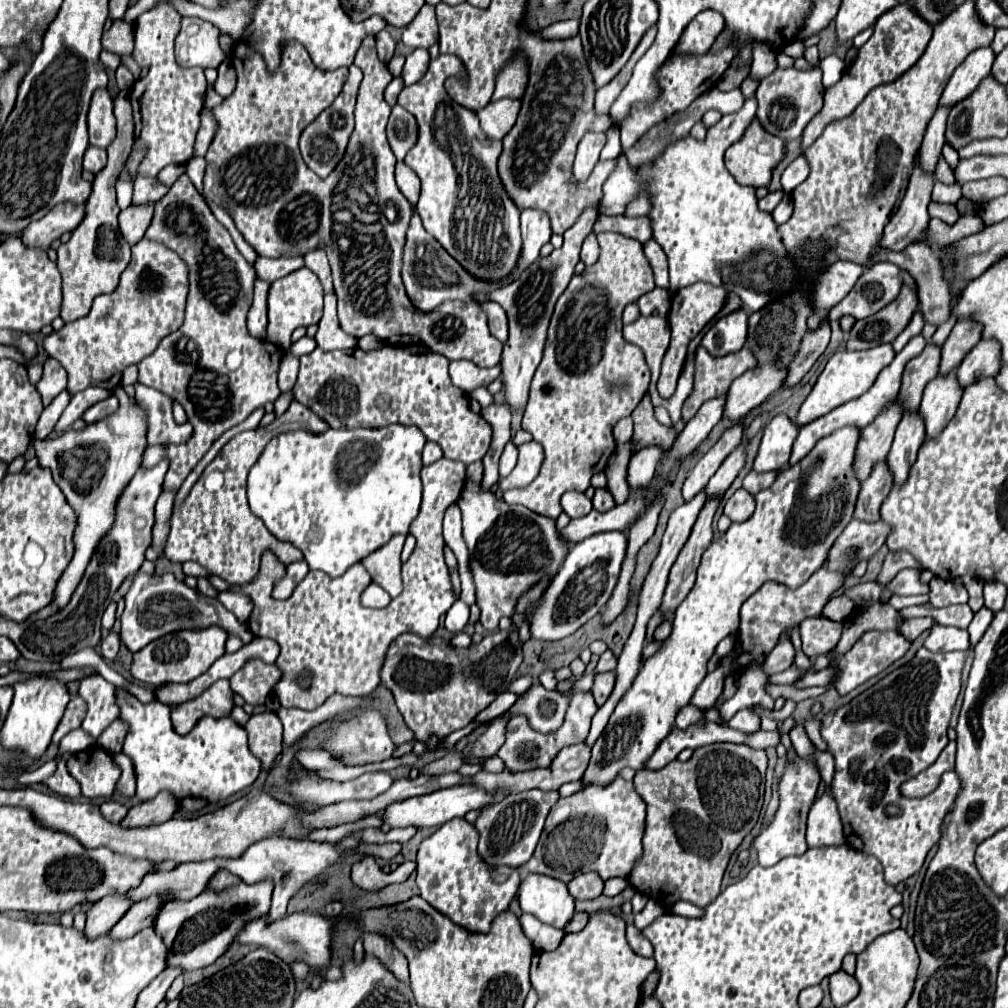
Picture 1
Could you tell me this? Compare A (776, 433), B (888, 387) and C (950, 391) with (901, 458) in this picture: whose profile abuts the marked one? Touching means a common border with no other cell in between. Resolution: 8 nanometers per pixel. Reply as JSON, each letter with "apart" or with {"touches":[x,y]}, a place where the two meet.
{"A":"apart","B":"apart","C":{"touches":[923,424]}}

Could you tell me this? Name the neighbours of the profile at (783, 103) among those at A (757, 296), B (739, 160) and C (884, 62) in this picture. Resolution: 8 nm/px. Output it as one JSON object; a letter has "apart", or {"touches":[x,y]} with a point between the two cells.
{"A":{"touches":[756,106]},"B":{"touches":[769,132]},"C":{"touches":[815,114]}}

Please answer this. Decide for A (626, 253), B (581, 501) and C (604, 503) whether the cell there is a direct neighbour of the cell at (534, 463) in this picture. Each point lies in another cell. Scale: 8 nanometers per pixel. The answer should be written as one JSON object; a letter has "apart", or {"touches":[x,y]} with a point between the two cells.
{"A":{"touches":[537,473]},"B":"apart","C":"apart"}

